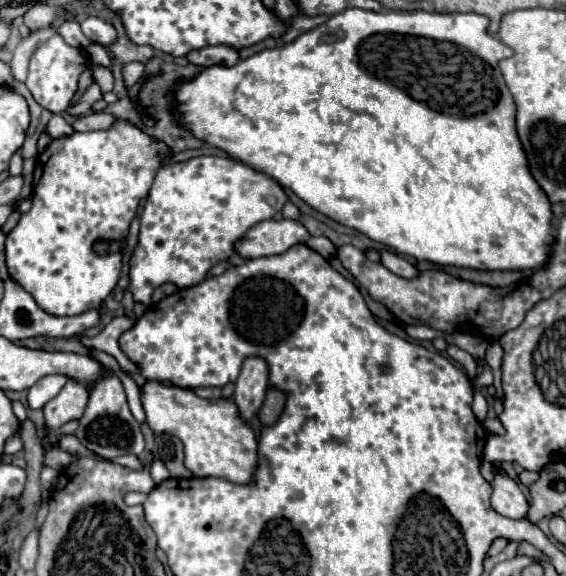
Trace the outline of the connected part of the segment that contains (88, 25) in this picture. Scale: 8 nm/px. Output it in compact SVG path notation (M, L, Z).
M86 17L80 21L80 27L82 27L82 33L92 39L94 43L102 43L102 45L108 45L108 43L114 43L116 41L116 31L110 23L98 19L98 17Z

